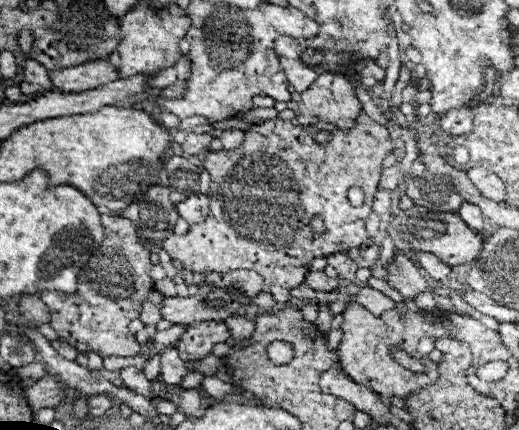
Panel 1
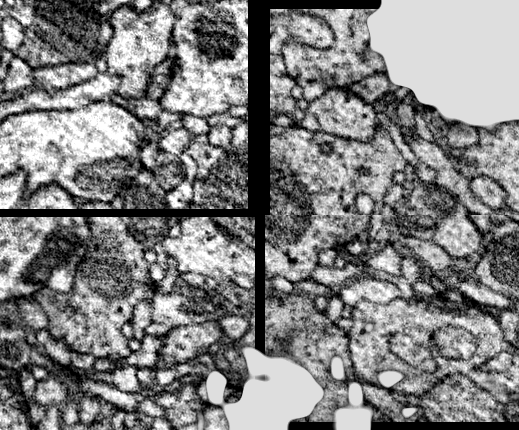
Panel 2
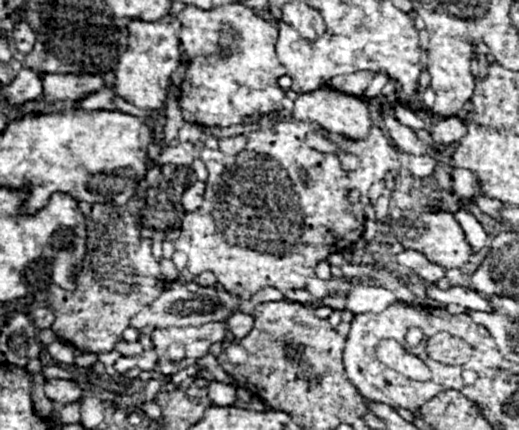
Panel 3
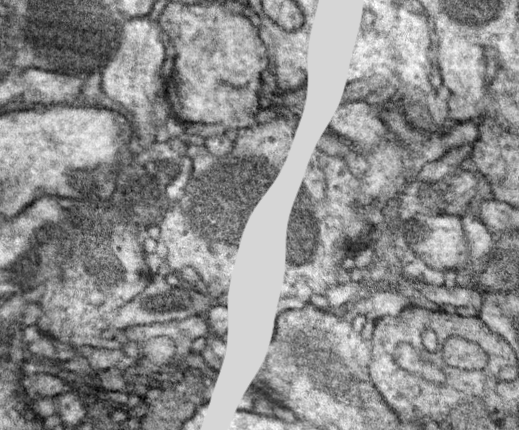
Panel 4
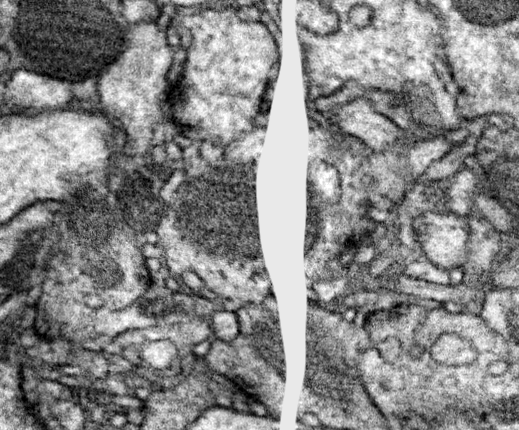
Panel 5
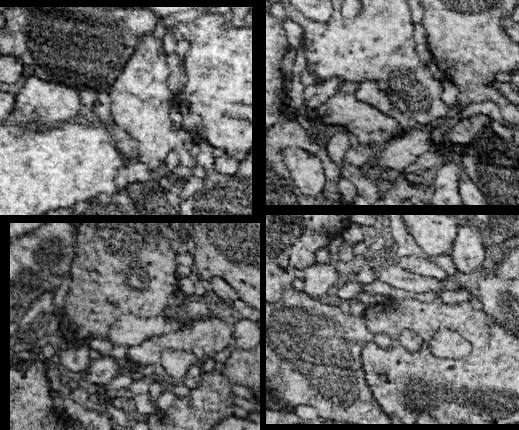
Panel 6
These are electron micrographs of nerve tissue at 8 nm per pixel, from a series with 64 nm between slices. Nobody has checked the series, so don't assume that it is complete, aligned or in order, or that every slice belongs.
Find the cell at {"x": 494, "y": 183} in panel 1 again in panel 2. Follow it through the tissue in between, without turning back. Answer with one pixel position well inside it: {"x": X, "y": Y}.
{"x": 490, "y": 191}

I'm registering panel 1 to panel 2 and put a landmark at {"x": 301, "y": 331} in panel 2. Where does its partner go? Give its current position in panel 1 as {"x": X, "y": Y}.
{"x": 296, "y": 340}

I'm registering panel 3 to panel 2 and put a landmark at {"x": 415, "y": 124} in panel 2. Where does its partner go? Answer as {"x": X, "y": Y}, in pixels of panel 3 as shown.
{"x": 405, "y": 116}

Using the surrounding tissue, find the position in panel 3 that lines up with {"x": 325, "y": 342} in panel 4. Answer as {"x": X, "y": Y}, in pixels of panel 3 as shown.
{"x": 300, "y": 335}

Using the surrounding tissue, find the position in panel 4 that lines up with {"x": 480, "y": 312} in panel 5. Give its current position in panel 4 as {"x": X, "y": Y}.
{"x": 479, "y": 314}

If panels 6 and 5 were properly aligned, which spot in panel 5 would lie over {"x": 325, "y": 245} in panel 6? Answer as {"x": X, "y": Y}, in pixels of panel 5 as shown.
{"x": 336, "y": 253}

